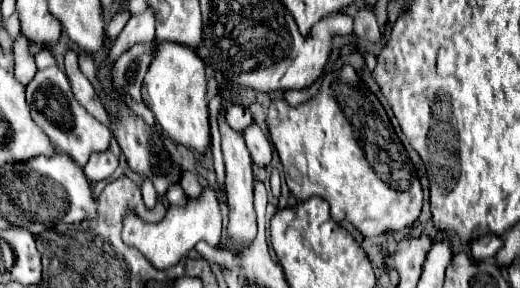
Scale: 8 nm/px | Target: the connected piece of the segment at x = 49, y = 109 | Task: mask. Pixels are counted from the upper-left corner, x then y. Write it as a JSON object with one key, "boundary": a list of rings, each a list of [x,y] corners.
{"boundary":[[[55,66],[37,70],[35,78],[27,86],[27,104],[31,108],[33,120],[49,136],[55,150],[69,154],[79,166],[85,166],[93,152],[109,150],[111,130],[105,124],[101,124],[99,120],[93,120],[93,116],[89,116],[89,112],[85,112],[85,108],[81,108],[81,104],[75,100],[73,92],[69,88],[69,80],[63,74],[63,70],[59,70]]]}

